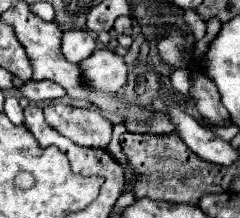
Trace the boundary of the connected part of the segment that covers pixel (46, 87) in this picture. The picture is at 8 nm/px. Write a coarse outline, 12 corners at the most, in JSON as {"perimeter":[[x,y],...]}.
{"perimeter":[[30,80],[20,94],[30,102],[56,100],[66,96],[60,84]]}

